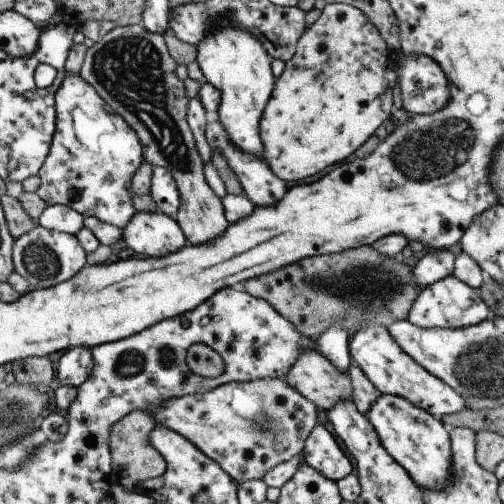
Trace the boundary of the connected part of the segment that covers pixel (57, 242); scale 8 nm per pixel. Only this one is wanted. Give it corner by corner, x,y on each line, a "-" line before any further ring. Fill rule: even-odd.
39,224
31,232
16,239
13,245
15,272
28,282
32,291
46,289
69,280
87,266
86,257
87,253
75,235
48,230

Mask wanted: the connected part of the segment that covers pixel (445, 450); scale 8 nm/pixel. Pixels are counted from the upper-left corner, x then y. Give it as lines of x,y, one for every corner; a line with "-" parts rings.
380,394
370,404
366,418
376,430
382,447
408,472
418,487
434,489
444,488
448,484
452,474
451,440
449,430
441,420
412,402
390,394

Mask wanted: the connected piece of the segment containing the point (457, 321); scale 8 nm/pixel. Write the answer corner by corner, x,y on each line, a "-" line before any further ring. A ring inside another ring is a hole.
446,276
432,285
424,287
414,300
408,321
422,329
460,329
476,326
484,320
494,318
482,295
468,284
457,280
454,276

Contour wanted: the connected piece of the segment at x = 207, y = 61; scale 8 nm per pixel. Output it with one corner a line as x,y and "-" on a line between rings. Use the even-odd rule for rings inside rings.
230,27
218,28
215,33
208,34
196,48
196,61
207,84
220,92
218,122
224,126
228,140
240,152
262,158
264,144
260,138
260,122
275,86
268,52
264,51
260,40
256,40
256,36
252,36
250,32

